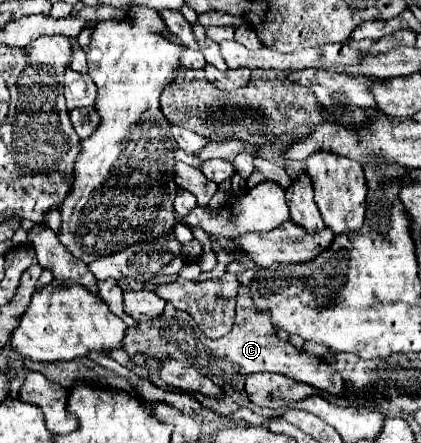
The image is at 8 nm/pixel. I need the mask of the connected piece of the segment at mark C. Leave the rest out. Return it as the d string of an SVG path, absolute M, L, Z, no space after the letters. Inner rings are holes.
M241 285L239 293L237 293L237 319L229 333L229 339L213 341L209 337L203 337L203 333L199 333L195 321L191 321L191 317L187 317L187 313L175 311L173 305L165 305L163 317L157 317L155 321L147 321L147 325L139 323L137 329L127 329L125 351L129 353L131 361L135 361L135 359L183 361L183 363L195 367L201 375L209 377L217 387L221 387L225 397L235 397L235 393L237 393L239 401L247 399L245 391L243 391L245 379L253 373L263 373L263 371L285 375L297 383L311 385L313 389L327 391L335 397L343 397L343 393L345 393L343 379L337 373L337 369L327 365L323 359L311 357L311 355L303 353L301 349L293 347L291 343L279 339L277 331L273 329L269 313L255 309L251 293L245 285Z

